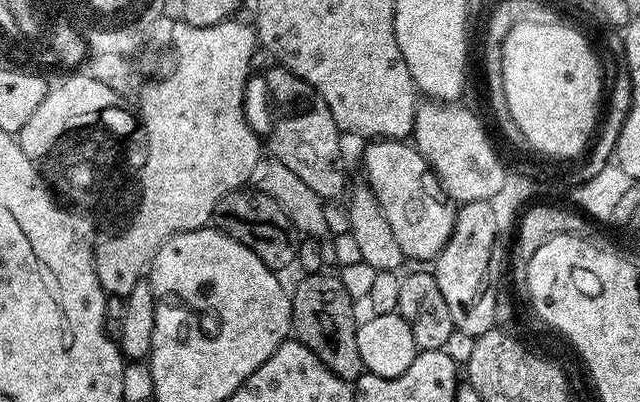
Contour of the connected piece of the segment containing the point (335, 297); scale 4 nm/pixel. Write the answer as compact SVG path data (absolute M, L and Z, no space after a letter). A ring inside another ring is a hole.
M318 273L305 275L302 283L298 285L297 292L291 295L293 305L292 334L298 343L307 345L335 377L346 381L356 381L365 371L363 357L359 357L359 341L357 329L359 318L353 312L355 300L348 295L338 276L333 273Z

